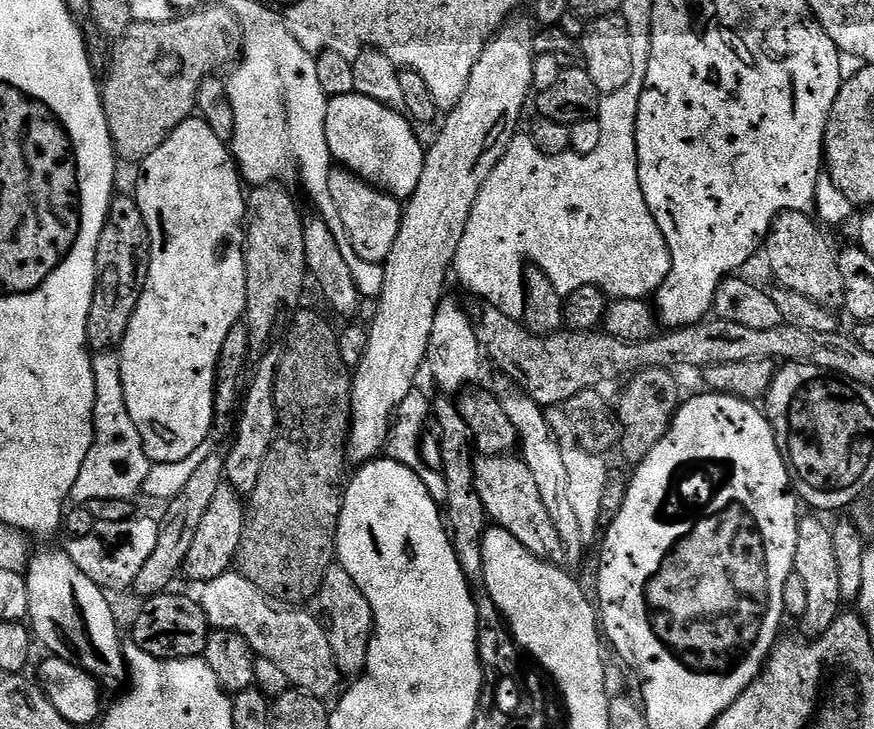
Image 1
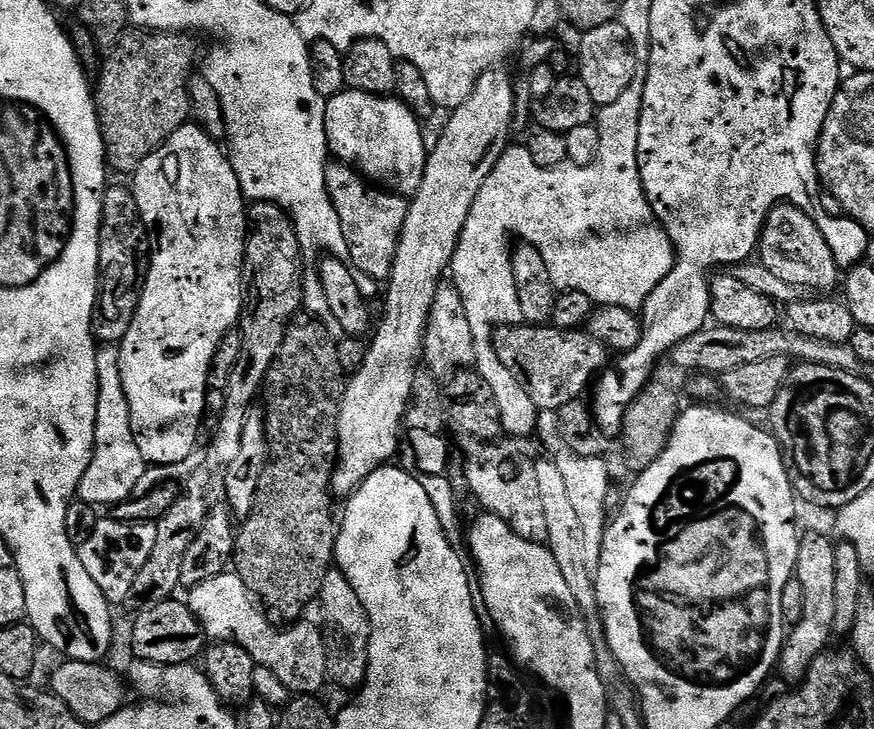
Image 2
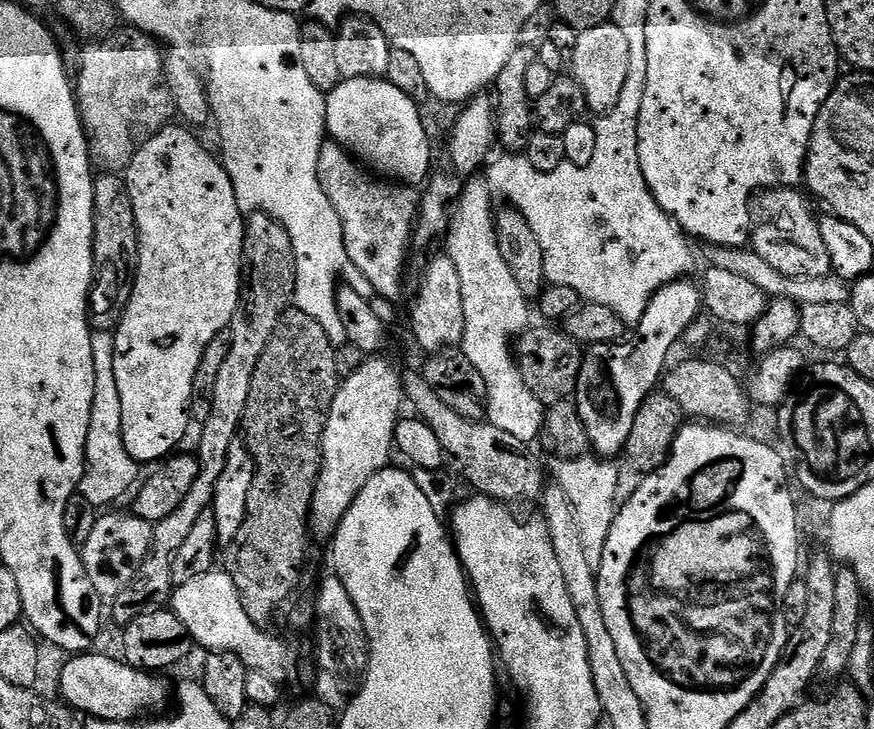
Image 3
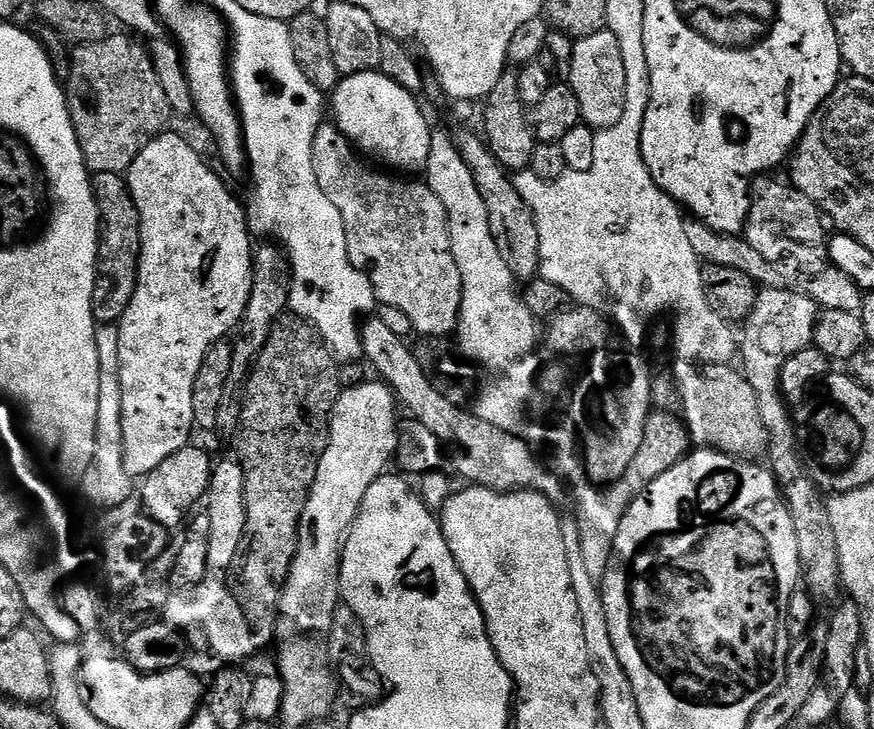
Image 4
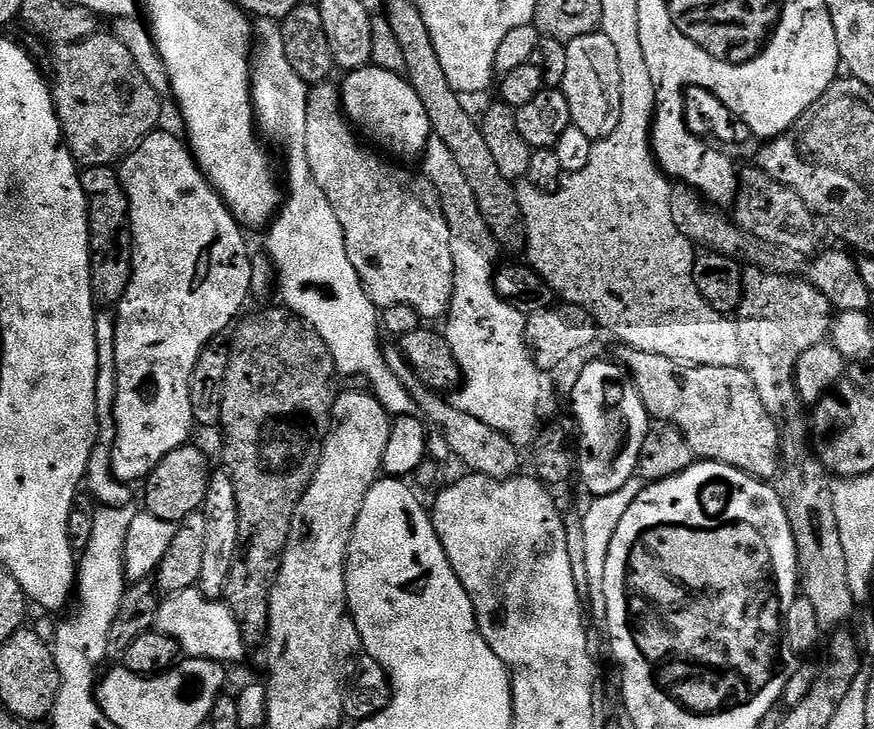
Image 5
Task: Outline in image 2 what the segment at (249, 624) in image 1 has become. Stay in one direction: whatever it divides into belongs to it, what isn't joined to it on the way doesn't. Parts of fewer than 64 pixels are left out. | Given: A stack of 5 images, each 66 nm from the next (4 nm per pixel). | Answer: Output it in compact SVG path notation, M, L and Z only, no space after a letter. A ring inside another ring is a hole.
M235 571L206 578L206 582L194 586L187 593L186 603L198 618L209 641L232 640L242 646L242 650L254 658L257 666L274 670L275 676L282 681L282 686L288 688L289 693L316 694L323 684L329 683L323 631L312 624L275 628L264 617L265 609L258 603L257 597L252 595L246 582L242 582Z

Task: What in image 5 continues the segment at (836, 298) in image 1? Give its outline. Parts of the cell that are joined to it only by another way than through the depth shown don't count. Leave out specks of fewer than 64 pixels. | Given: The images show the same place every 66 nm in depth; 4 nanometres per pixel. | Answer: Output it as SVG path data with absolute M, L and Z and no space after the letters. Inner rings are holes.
M749 166L745 172L743 169L739 177L740 184L736 187L734 201L736 225L743 232L762 242L786 250L798 250L798 254L811 257L817 251L817 221L806 206L806 202L802 202L800 195L793 188L787 188L782 182L770 178L770 174L766 174L761 168L755 166Z

